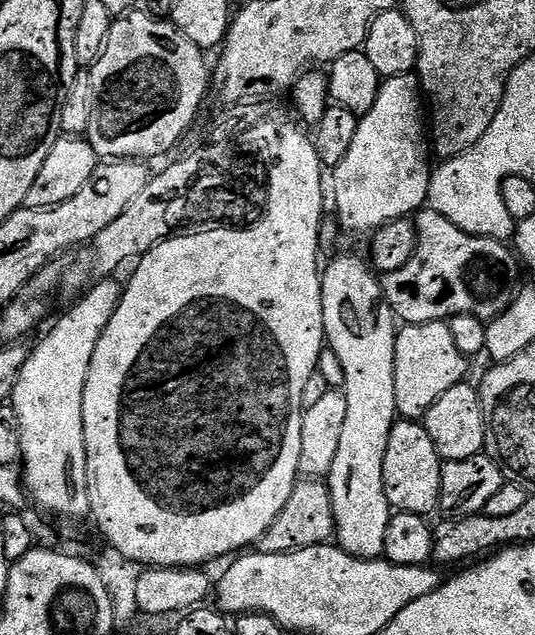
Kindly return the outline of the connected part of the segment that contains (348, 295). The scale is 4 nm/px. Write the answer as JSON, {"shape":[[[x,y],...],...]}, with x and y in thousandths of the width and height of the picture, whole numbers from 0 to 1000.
{"shape":[[[641,400],[619,414],[609,414],[602,427],[604,439],[604,524],[609,543],[637,567],[645,580],[645,598],[639,613],[650,630],[650,649],[637,676],[636,706],[624,720],[619,745],[607,757],[619,775],[626,839],[632,858],[662,879],[716,879],[720,863],[720,831],[727,831],[733,800],[720,781],[716,761],[716,732],[720,706],[727,699],[727,680],[738,671],[738,528],[742,502],[731,490],[731,480],[716,465],[714,443],[703,427],[690,422],[684,411]]]}

